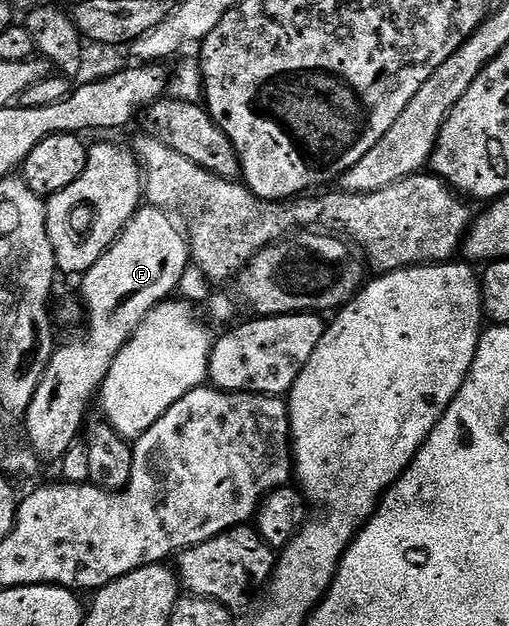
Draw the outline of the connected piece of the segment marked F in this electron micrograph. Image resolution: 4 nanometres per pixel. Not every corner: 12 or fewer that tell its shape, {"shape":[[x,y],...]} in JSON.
{"shape":[[138,209],[80,278],[85,337],[54,348],[23,414],[60,463],[111,363],[190,268],[186,234]]}

